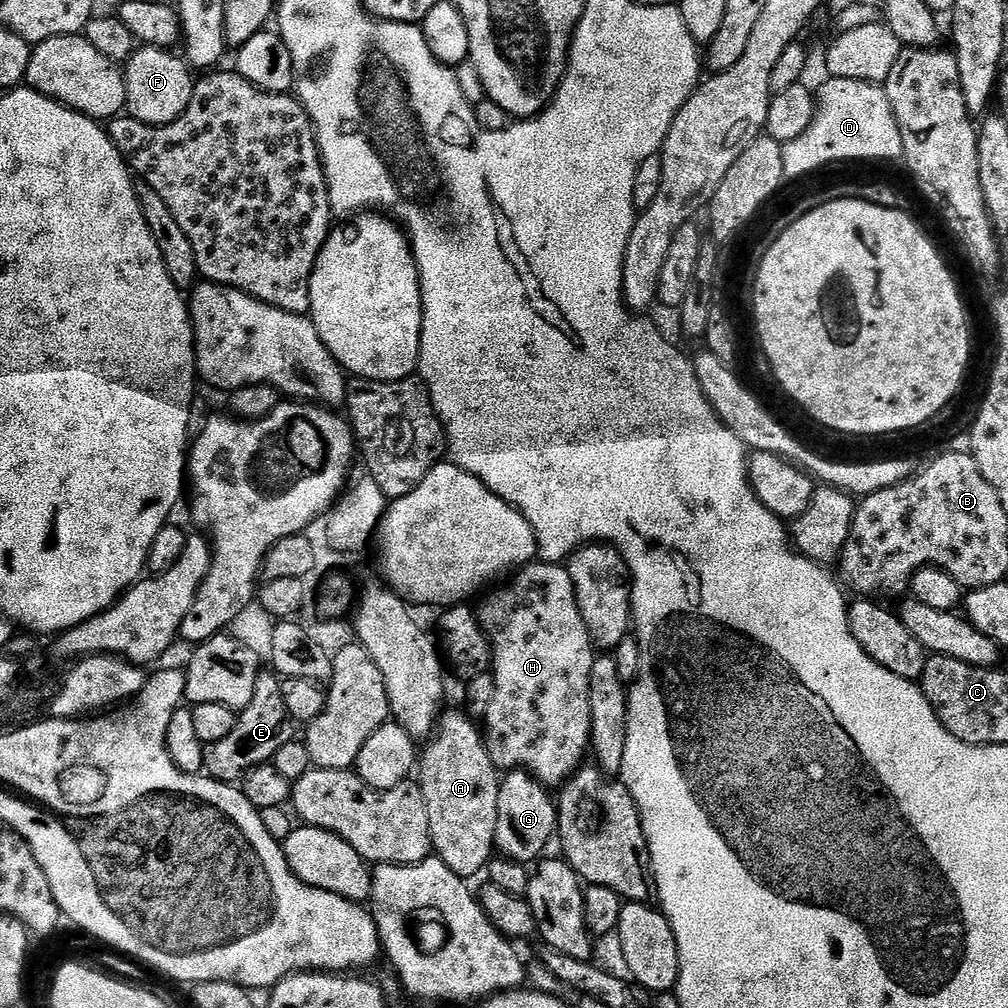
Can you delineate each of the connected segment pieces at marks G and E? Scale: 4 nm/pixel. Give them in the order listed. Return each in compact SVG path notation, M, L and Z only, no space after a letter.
M523 770L509 771L501 779L498 790L496 852L503 859L528 866L545 855L544 847L551 840L553 843L558 832L558 804L553 793L551 796L548 792L551 791L545 785L539 784L530 773Z
M261 671L254 686L254 698L250 698L250 706L243 708L237 715L234 730L226 734L222 742L214 742L205 747L204 772L212 779L235 785L243 781L250 770L273 763L278 750L282 750L282 746L286 746L286 742L294 738L293 725L290 723L286 703L282 698L280 683L271 671Z

